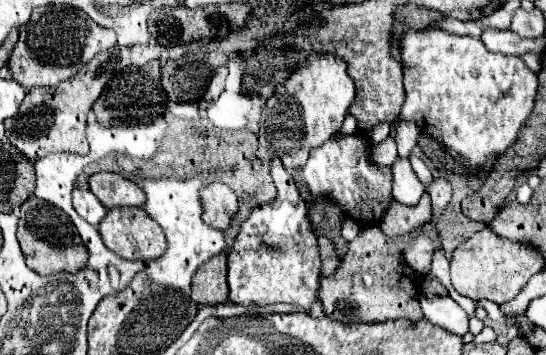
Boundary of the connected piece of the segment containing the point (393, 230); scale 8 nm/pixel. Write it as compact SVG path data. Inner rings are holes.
M425 190L423 198L419 200L417 206L397 206L397 202L391 204L387 208L385 216L381 218L379 228L385 232L385 236L389 236L389 240L395 240L397 236L413 232L429 218L431 218L431 202L429 202L429 194Z

